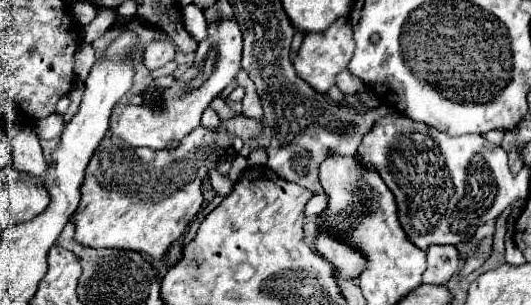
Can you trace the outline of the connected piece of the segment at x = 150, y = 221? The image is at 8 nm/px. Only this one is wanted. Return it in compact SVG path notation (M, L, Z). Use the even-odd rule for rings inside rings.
M236 114L230 120L220 120L216 132L198 126L190 132L178 148L174 150L150 150L150 148L130 148L118 138L106 136L102 144L96 148L88 168L86 178L80 188L80 204L72 216L76 222L76 242L90 248L120 248L120 250L136 250L148 254L152 258L164 258L168 248L186 232L190 222L196 218L202 206L202 180L208 176L208 170L218 162L218 158L232 146L232 138L240 136L242 140L256 138L262 134L262 122L258 118L248 118L244 114ZM104 162L104 184L100 184L100 166Z

